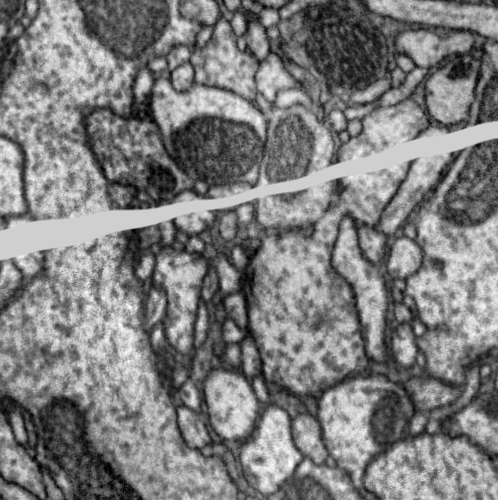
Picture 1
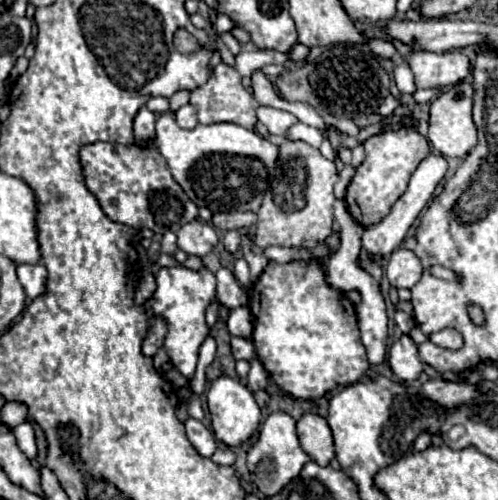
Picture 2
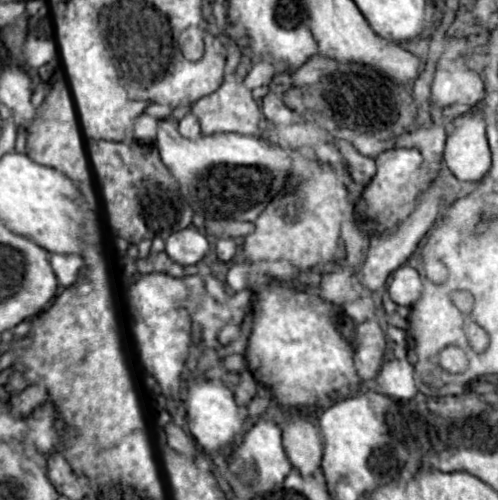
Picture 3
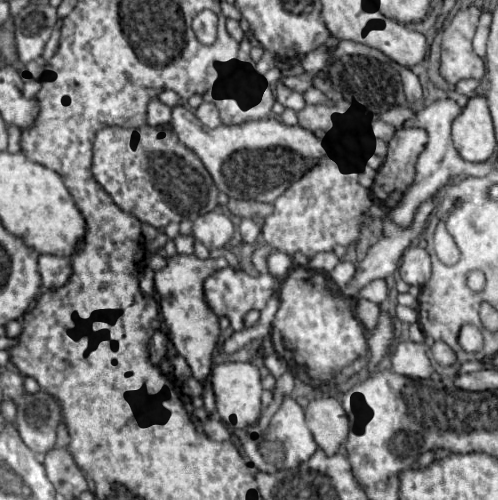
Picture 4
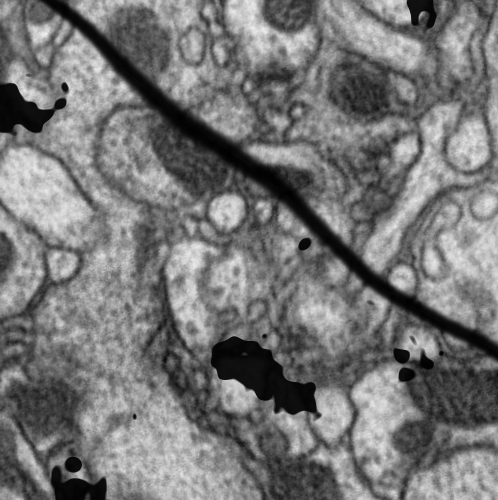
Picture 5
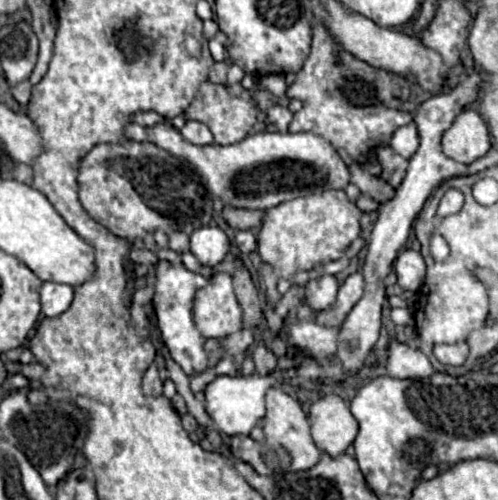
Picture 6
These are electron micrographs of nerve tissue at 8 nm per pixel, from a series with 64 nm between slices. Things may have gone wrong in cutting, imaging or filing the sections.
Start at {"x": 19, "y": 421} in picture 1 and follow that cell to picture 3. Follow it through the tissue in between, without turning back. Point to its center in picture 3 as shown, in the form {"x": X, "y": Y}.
{"x": 42, "y": 420}

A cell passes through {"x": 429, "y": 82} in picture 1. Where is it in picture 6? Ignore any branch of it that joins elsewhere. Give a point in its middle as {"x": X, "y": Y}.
{"x": 468, "y": 139}

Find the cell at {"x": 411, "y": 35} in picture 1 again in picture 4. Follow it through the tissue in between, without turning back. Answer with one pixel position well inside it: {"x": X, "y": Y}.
{"x": 458, "y": 61}

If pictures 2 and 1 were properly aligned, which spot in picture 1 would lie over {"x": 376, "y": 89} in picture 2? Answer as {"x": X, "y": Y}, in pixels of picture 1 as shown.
{"x": 373, "y": 60}

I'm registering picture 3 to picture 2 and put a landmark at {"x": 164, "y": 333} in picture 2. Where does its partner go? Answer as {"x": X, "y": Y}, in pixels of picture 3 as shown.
{"x": 144, "y": 341}

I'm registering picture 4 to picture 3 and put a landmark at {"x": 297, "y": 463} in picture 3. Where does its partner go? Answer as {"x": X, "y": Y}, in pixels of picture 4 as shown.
{"x": 322, "y": 445}

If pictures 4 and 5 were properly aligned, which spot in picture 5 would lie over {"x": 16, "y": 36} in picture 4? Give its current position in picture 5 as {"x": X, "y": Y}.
{"x": 25, "y": 24}

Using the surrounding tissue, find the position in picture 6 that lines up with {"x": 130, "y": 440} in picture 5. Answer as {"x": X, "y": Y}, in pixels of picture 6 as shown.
{"x": 135, "y": 465}

